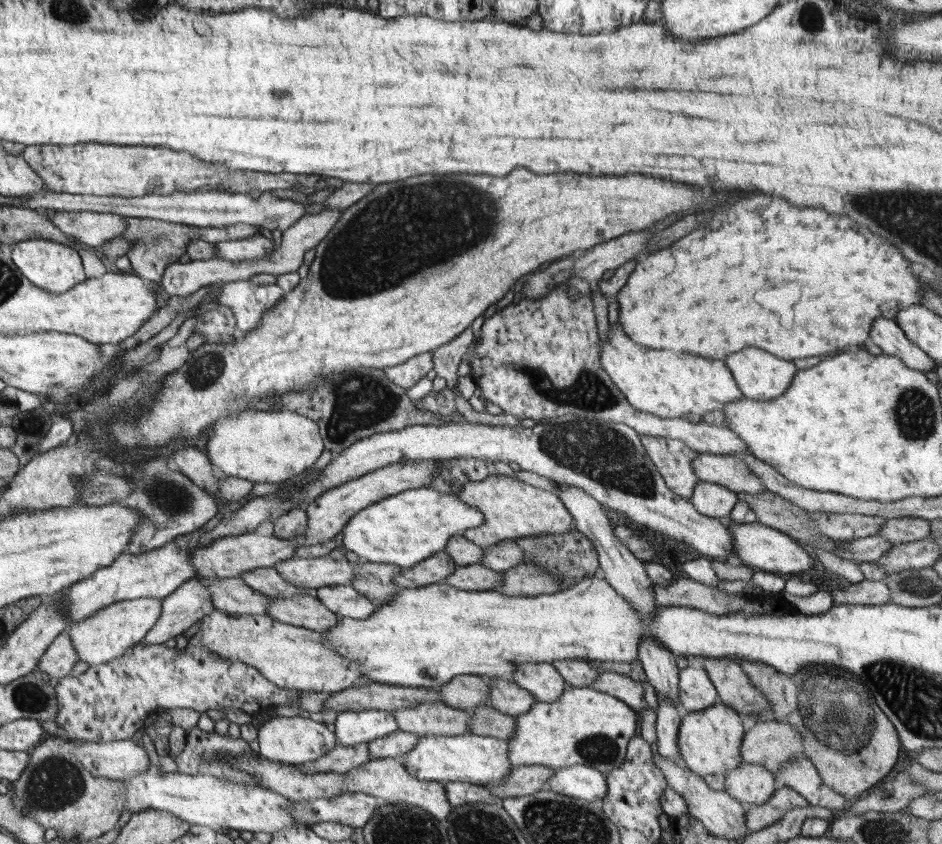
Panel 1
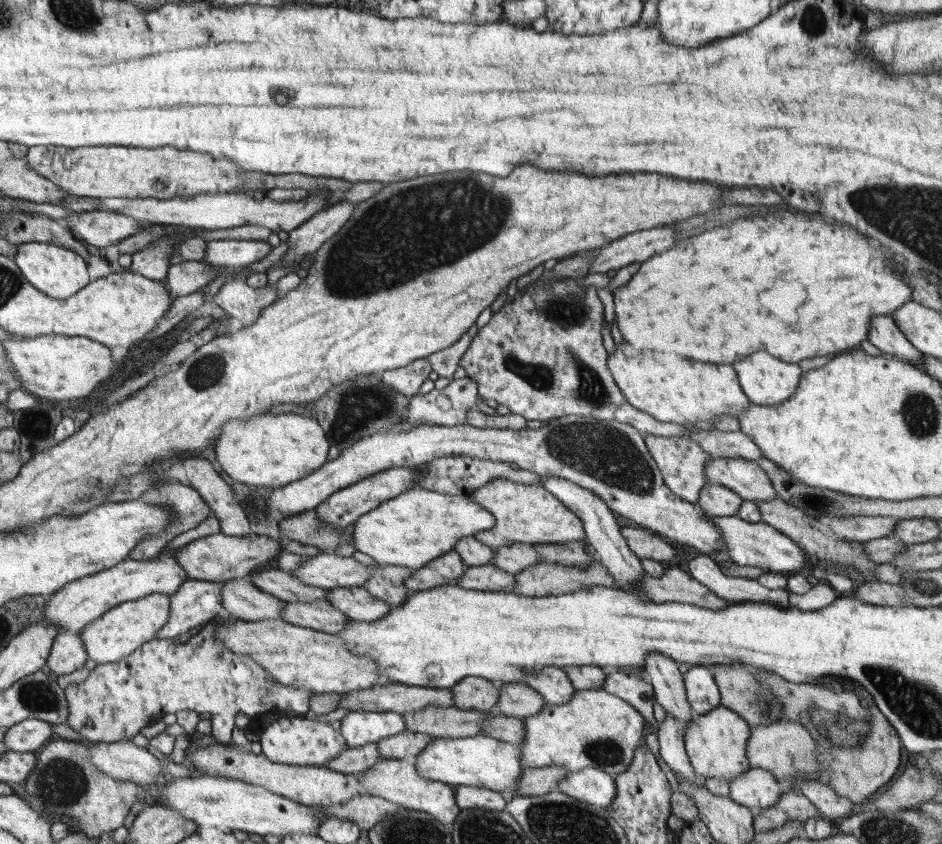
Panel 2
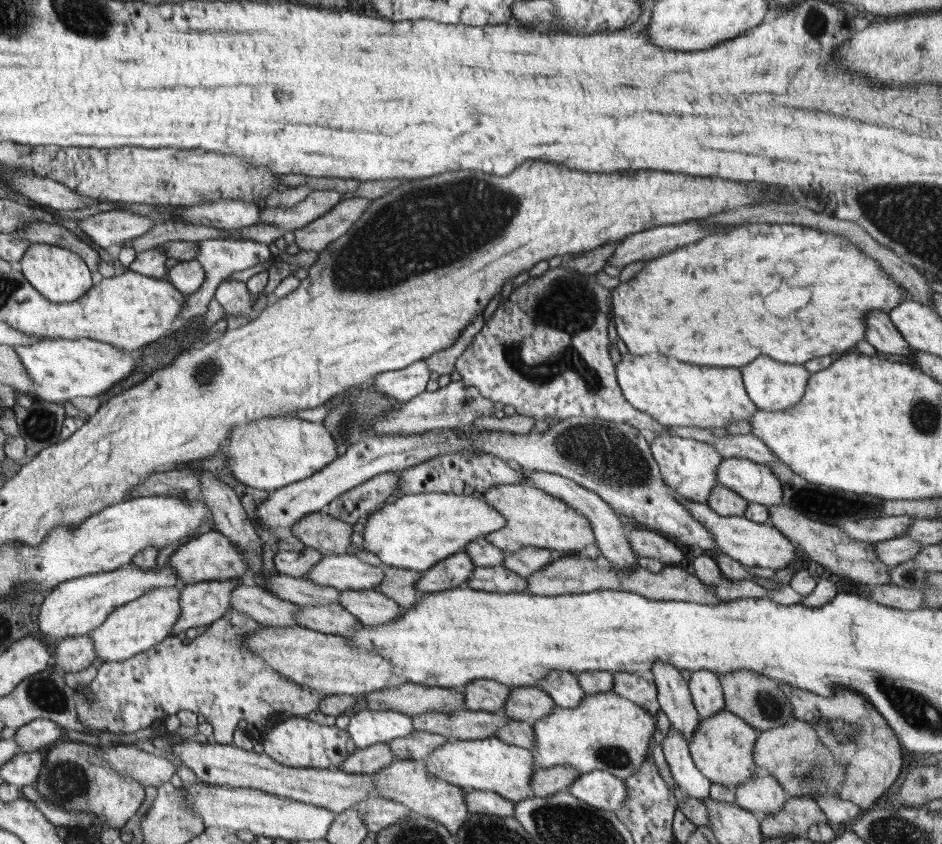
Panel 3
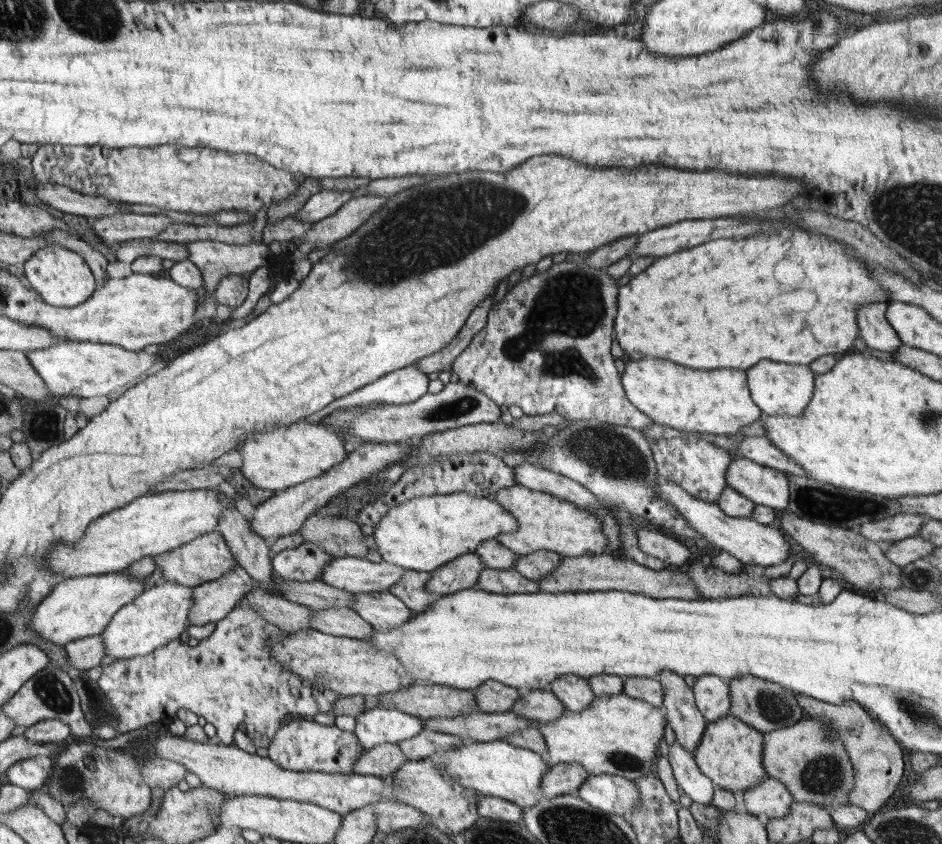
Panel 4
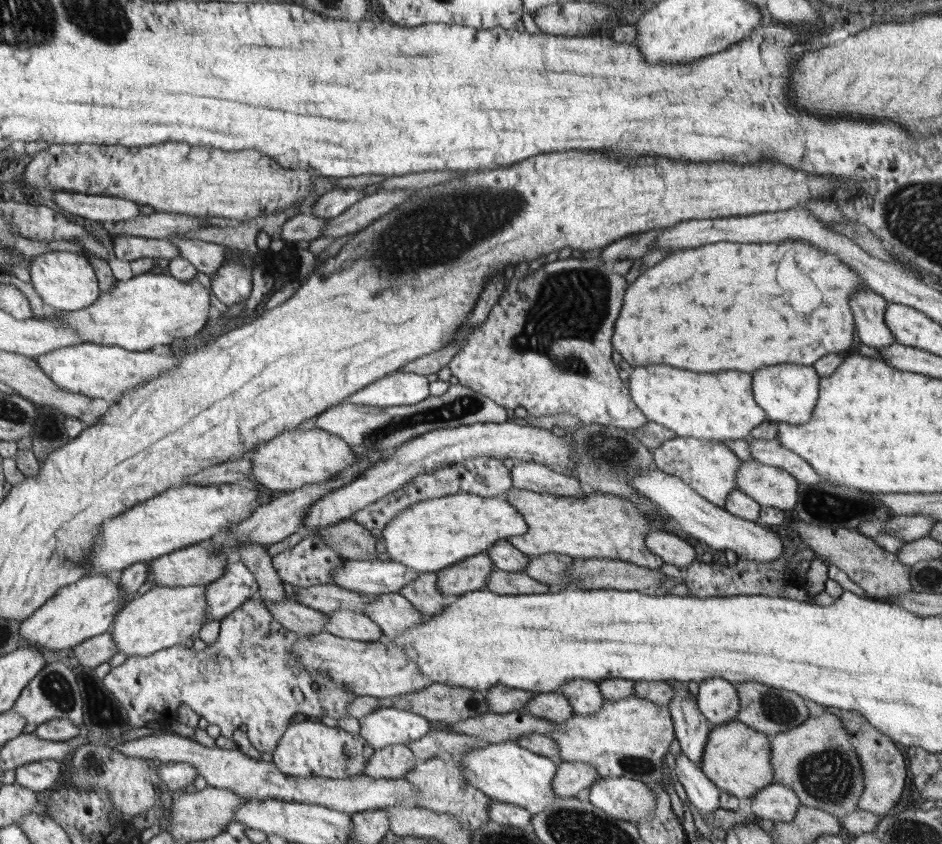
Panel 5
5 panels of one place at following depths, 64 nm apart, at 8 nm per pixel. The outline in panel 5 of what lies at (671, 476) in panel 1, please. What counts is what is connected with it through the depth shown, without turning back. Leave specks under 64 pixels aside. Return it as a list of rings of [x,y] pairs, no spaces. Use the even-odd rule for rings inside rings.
[[[677,436],[677,438],[667,440],[663,446],[653,448],[651,452],[653,452],[655,470],[679,478],[695,494],[699,494],[701,498],[705,498],[707,502],[723,510],[725,498],[735,490],[735,472],[741,466],[741,460],[727,446],[723,446],[723,442],[717,444],[709,440]]]

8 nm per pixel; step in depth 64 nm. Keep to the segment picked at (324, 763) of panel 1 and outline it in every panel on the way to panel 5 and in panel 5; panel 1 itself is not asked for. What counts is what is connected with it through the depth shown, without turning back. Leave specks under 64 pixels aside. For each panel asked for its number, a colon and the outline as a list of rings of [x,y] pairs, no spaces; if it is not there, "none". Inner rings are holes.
2: [[[365,744],[365,746],[357,746],[357,748],[345,748],[337,758],[329,760],[327,764],[323,764],[321,768],[329,768],[341,774],[359,774],[365,772],[373,766],[377,766],[383,760],[379,744]]]
3: [[[373,744],[369,748],[355,750],[341,766],[337,766],[345,774],[375,774],[383,768],[391,766],[397,756],[391,752],[389,744]]]
4: [[[381,744],[365,750],[363,756],[357,756],[353,774],[361,776],[393,776],[407,762],[403,750],[397,744]]]
5: [[[387,746],[375,750],[369,758],[365,774],[371,778],[401,780],[417,766],[417,758],[409,746]]]

